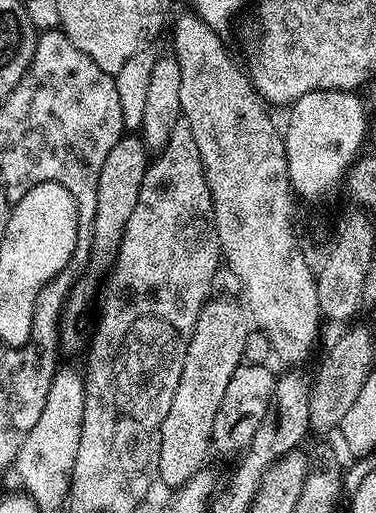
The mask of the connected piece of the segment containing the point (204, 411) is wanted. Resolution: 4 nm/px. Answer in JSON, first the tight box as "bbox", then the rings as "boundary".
{"bbox":[159,298,251,489],"boundary":[[[210,298],[202,307],[197,317],[191,341],[187,345],[187,353],[183,361],[183,373],[179,377],[179,385],[175,389],[175,397],[171,397],[171,409],[167,409],[167,417],[163,417],[161,426],[161,456],[159,457],[159,479],[163,484],[180,489],[187,480],[195,477],[195,473],[206,466],[205,454],[210,454],[213,438],[211,429],[215,425],[215,413],[219,411],[219,401],[223,401],[223,392],[231,382],[231,373],[240,367],[245,357],[247,337],[251,324],[245,314],[245,308],[236,298]]]}

